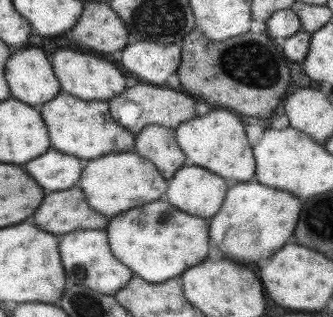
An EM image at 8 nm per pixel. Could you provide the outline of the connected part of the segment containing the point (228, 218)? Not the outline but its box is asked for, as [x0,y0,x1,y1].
[208,182,301,262]

